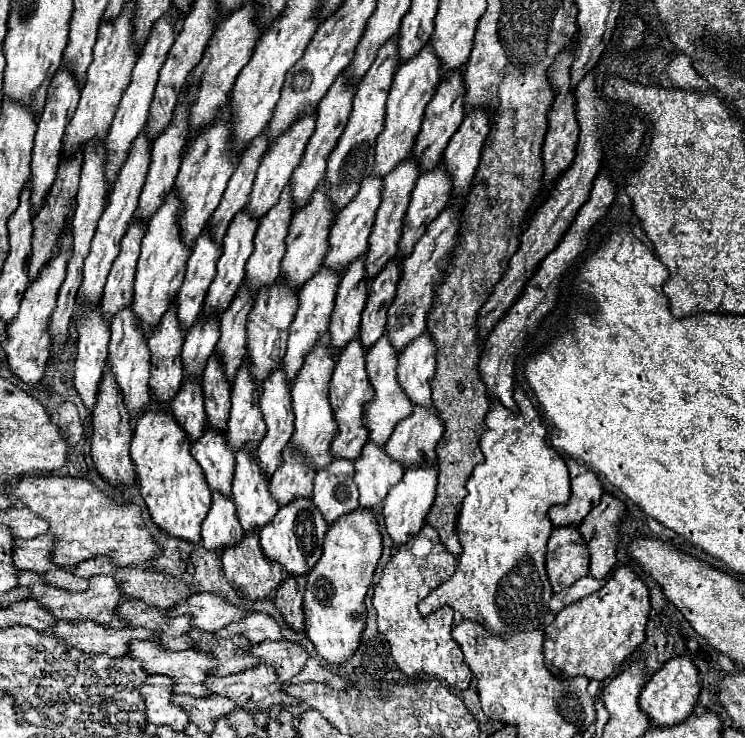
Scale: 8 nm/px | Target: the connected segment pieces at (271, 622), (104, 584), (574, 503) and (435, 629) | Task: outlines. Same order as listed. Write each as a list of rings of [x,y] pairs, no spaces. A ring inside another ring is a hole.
[[[264,612],[248,614],[244,620],[228,624],[226,628],[216,632],[218,638],[230,638],[234,634],[248,638],[252,644],[260,644],[262,640],[280,640],[282,638],[280,624],[270,614],[264,614]]]
[[[30,570],[18,572],[18,580],[20,580],[20,586],[28,586],[32,590],[30,596],[40,606],[46,606],[58,620],[68,620],[68,622],[94,620],[94,622],[110,626],[110,628],[128,626],[128,622],[124,622],[124,618],[118,618],[118,614],[116,614],[116,606],[120,606],[120,602],[124,602],[126,598],[120,592],[120,582],[116,582],[116,578],[112,578],[112,576],[90,578],[90,588],[86,592],[70,592],[70,590],[60,590],[56,586],[48,586],[48,582],[40,582],[40,574],[32,574]]]
[[[564,456],[564,460],[570,470],[572,494],[570,494],[570,500],[566,506],[550,508],[550,520],[554,526],[580,524],[582,518],[600,502],[600,496],[604,492],[598,476],[592,470],[588,470],[586,466],[580,466],[570,456]]]
[[[424,524],[418,534],[414,534],[404,546],[396,548],[396,554],[386,562],[378,584],[374,586],[372,604],[378,614],[378,630],[390,644],[390,652],[394,662],[406,676],[432,676],[448,682],[452,688],[468,688],[472,680],[472,672],[464,662],[460,646],[452,640],[450,628],[454,610],[450,606],[440,606],[432,614],[418,614],[418,600],[422,600],[432,588],[436,588],[442,580],[450,578],[456,570],[456,558],[444,550],[440,544],[438,532],[434,526]]]

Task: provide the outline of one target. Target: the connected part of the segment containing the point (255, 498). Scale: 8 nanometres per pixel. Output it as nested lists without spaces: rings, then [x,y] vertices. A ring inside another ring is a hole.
[[[244,446],[236,452],[236,472],[232,482],[232,498],[238,508],[242,528],[262,528],[272,520],[278,510],[278,502],[268,490],[270,478],[260,470],[258,458]]]

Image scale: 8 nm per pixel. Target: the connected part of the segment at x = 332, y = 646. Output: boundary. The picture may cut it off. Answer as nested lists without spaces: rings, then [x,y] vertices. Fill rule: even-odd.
[[[352,510],[344,518],[332,522],[324,536],[320,562],[308,572],[304,592],[304,632],[314,642],[318,654],[330,662],[340,664],[348,660],[360,644],[360,632],[364,630],[366,606],[364,596],[372,582],[376,564],[382,554],[382,534],[374,510]]]

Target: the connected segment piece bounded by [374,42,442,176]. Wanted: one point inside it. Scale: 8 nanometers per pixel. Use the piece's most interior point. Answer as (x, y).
(415, 82)

